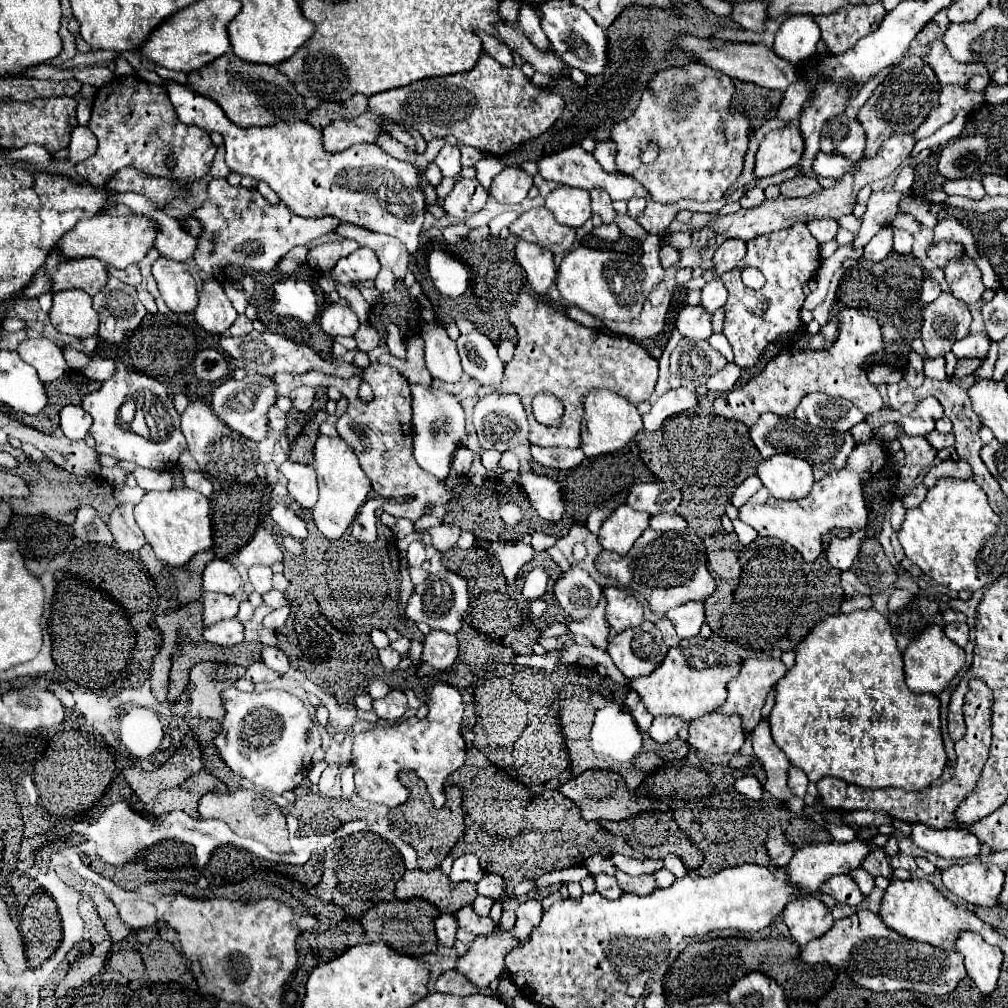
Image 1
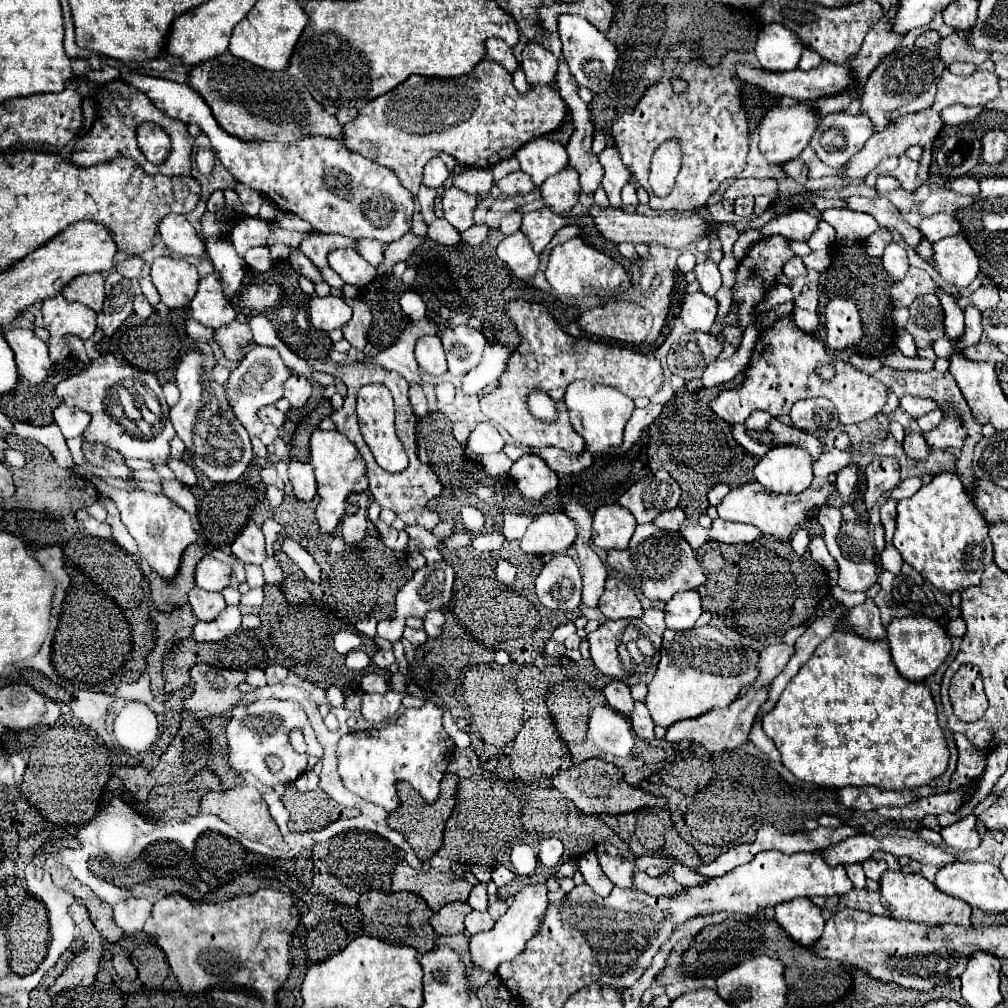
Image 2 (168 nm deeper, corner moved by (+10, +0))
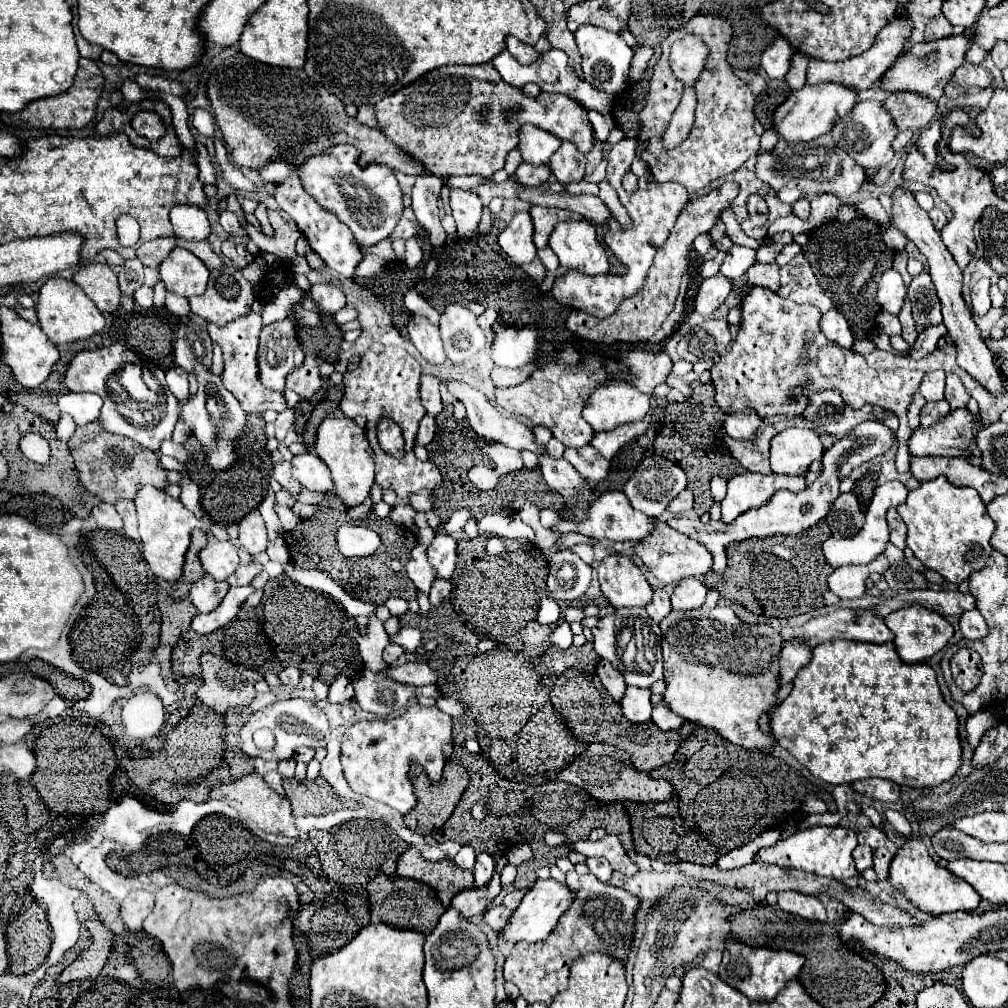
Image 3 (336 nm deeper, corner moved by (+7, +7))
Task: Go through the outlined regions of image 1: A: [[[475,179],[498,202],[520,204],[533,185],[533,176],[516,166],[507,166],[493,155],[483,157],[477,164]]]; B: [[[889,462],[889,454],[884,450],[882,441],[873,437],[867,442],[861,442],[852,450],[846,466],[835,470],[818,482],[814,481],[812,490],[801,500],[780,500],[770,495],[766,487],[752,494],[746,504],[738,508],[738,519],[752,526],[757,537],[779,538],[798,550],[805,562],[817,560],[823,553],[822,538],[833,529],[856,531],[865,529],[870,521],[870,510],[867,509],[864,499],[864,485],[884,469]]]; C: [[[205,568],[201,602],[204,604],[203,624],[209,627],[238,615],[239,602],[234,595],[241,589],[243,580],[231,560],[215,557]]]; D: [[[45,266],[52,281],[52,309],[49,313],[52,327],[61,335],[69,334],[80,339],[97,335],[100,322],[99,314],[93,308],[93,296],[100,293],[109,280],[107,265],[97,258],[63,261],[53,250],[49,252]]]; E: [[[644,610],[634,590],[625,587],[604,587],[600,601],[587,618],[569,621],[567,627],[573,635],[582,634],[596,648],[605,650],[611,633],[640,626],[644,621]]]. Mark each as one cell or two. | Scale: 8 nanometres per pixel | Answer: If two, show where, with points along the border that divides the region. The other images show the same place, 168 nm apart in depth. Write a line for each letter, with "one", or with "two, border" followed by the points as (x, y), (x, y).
A: two, border (505, 165), (491, 180), (490, 194)
B: one
C: two, border (203, 591), (216, 591), (233, 596)
D: two, border (52, 293), (54, 291), (76, 288), (81, 289), (92, 297)
E: two, border (603, 590), (606, 599), (605, 619), (612, 631)

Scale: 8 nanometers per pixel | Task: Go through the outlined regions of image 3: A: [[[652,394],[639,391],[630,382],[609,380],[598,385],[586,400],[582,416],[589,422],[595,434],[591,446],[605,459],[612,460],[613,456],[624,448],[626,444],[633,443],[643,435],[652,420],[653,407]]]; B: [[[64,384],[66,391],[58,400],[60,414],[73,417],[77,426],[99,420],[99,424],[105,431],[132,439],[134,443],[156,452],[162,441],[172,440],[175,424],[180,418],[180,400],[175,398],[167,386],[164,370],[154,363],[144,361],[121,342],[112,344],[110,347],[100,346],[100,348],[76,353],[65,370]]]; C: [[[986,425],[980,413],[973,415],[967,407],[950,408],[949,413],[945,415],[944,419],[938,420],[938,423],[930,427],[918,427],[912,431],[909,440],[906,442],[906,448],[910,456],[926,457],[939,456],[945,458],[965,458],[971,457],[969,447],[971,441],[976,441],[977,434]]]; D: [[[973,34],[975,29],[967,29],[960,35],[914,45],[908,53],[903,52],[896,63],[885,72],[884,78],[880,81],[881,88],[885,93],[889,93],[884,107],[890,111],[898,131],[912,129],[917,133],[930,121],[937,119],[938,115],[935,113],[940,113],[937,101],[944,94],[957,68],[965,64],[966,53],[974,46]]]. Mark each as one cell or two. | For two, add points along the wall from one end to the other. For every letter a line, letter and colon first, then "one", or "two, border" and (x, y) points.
A: two, border (651, 408), (638, 420), (625, 422), (614, 426), (610, 430), (595, 432)
B: two, border (66, 391), (90, 391), (96, 393), (102, 400), (98, 419)
C: one
D: two, border (889, 93), (897, 90), (909, 90), (923, 94), (936, 102)

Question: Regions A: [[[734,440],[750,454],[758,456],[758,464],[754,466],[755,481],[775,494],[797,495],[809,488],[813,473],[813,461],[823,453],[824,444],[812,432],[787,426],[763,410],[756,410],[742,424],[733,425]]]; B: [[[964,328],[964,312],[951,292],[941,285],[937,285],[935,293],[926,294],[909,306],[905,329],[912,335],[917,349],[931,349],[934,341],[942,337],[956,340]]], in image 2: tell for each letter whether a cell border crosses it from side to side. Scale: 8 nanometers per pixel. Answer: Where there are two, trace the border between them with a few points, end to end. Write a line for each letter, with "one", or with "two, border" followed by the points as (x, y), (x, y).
A: two, border (759, 459), (769, 449), (778, 445), (793, 444), (801, 447), (812, 461)
B: two, border (935, 292), (944, 312), (945, 336)

